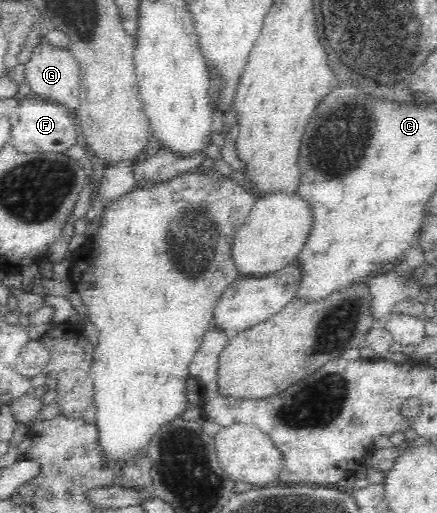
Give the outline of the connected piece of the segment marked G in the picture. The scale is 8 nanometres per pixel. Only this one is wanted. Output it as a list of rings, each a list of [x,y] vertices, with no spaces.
[[[42,37],[24,65],[25,82],[31,88],[30,93],[61,104],[68,109],[72,117],[77,118],[80,94],[79,64],[69,49],[53,46],[47,38]]]

